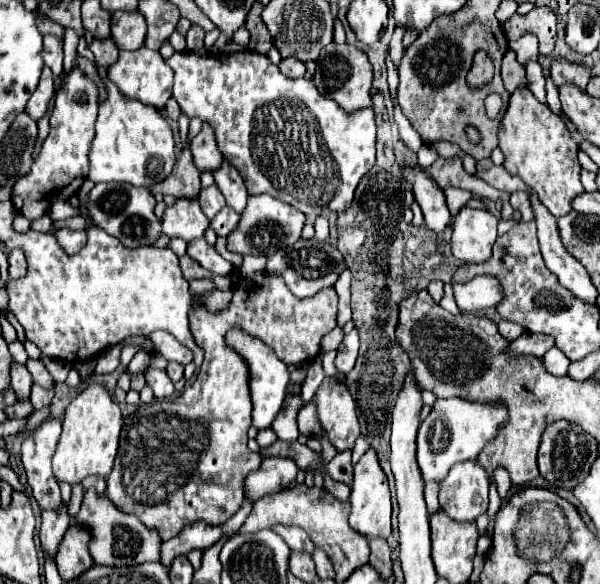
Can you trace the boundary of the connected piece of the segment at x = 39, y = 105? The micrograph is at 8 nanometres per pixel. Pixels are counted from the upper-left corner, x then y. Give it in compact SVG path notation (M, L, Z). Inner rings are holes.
M44 66L40 84L38 84L38 88L34 90L32 98L28 100L28 104L26 104L26 112L28 112L34 120L42 118L44 112L46 112L46 108L48 108L48 100L52 98L52 94L54 94L54 76L52 76L52 70L48 70L48 66Z

